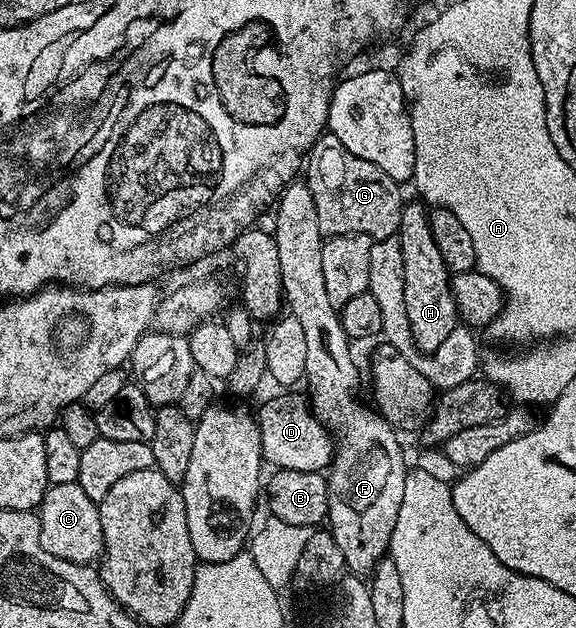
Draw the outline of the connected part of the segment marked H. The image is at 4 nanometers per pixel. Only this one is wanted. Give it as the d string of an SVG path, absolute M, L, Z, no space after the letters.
M417 202L403 206L397 236L400 249L404 249L404 309L408 313L408 329L412 329L418 350L429 353L444 345L448 333L459 330L460 320L450 288L452 272L444 265L444 257L440 257L430 228L430 211L425 202Z

